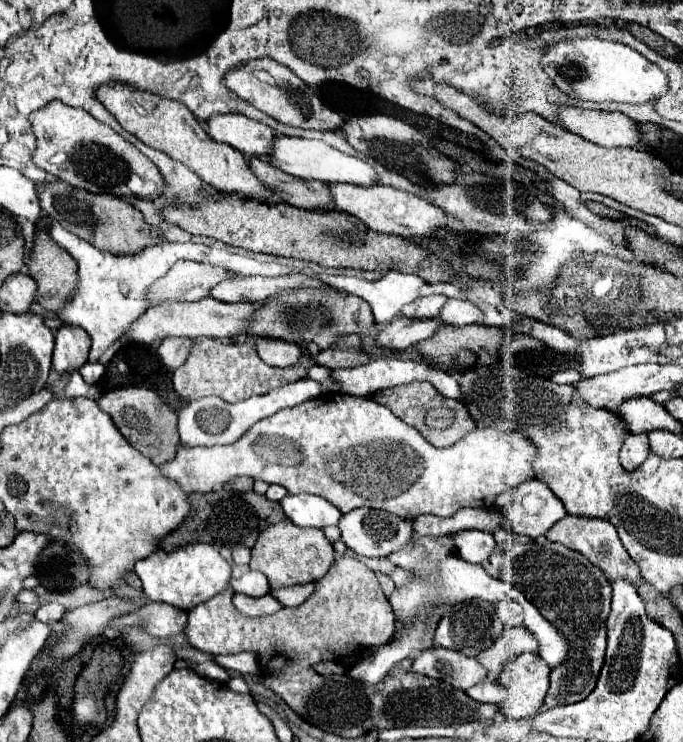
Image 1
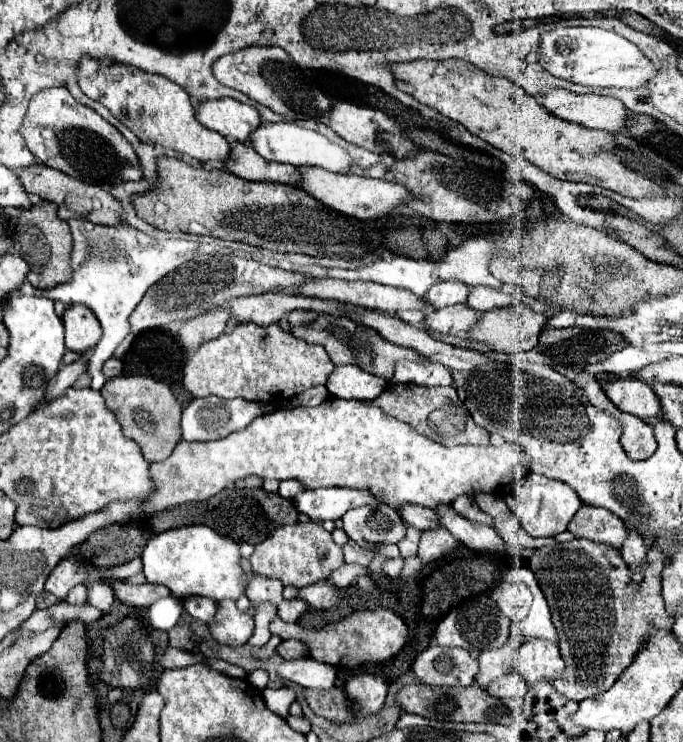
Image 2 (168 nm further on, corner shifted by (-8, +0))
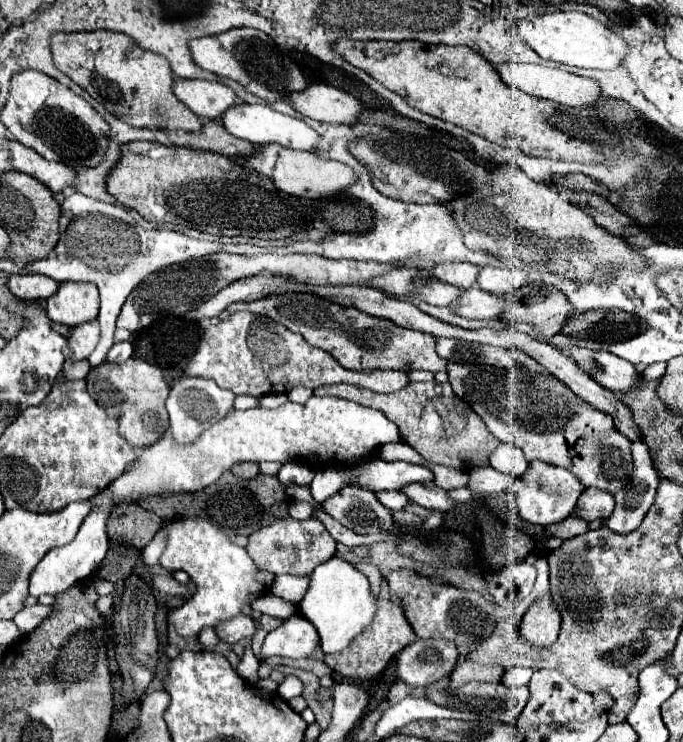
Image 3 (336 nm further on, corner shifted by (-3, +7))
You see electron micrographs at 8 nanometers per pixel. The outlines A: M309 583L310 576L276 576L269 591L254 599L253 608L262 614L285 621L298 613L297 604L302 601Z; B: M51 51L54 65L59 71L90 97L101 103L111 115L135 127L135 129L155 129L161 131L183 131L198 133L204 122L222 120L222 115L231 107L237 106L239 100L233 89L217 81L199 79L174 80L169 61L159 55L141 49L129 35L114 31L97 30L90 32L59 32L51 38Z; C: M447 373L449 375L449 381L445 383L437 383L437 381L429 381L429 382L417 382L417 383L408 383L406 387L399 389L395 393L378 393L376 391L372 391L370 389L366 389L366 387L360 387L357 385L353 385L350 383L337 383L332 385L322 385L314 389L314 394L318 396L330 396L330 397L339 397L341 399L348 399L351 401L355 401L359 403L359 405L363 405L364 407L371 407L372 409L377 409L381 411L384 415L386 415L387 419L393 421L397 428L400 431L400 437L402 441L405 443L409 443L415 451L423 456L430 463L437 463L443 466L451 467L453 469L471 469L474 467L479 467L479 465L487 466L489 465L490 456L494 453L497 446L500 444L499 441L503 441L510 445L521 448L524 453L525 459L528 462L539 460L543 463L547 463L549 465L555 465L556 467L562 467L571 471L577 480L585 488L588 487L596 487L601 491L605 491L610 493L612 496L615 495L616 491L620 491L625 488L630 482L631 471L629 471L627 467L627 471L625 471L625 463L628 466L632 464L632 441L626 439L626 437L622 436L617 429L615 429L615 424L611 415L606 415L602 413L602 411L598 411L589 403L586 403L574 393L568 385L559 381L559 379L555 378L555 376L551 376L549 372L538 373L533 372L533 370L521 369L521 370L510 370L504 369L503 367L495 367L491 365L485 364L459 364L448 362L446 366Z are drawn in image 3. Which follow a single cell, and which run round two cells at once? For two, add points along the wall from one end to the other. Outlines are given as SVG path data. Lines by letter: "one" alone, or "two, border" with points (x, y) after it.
A: two, border (268, 591), (285, 598), (296, 606)
B: two, border (174, 80), (172, 92), (194, 114), (204, 121)
C: two, border (448, 382), (452, 391), (469, 405), (498, 441)

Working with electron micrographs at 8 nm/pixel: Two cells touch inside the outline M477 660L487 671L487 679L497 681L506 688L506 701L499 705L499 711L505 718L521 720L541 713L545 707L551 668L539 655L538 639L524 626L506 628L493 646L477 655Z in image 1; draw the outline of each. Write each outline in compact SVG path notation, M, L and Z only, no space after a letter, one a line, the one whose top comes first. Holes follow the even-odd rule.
M506 628L502 635L487 650L477 655L477 660L487 671L487 679L498 681L505 663L524 653L539 654L539 641L524 628Z
M524 653L505 663L498 678L501 686L506 688L506 701L499 705L499 711L505 718L521 720L536 716L545 707L544 699L549 687L551 668L539 654Z

